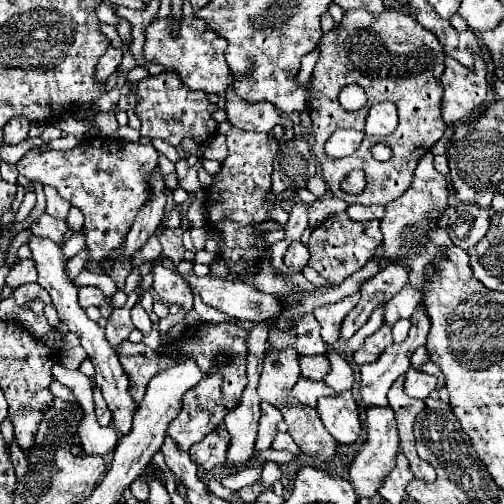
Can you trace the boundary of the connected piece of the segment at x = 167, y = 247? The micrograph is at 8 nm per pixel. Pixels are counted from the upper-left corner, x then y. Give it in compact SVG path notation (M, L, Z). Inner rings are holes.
M176 227L176 229L166 229L164 235L160 237L160 243L162 243L162 253L172 259L174 265L178 265L182 259L184 259L184 245L182 245L182 229Z

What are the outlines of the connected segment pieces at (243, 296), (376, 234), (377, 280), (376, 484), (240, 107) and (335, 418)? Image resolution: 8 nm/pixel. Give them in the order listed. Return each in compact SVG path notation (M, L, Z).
M194 273L190 275L184 275L186 283L190 285L190 289L194 293L198 293L202 297L202 301L210 307L216 307L232 317L238 317L242 321L262 321L262 319L268 319L268 317L276 317L276 313L280 313L280 301L276 297L270 297L262 291L256 291L252 285L248 283L240 283L240 281L230 281L230 279L220 279L216 275L204 275L204 277L198 277Z
M338 213L322 221L318 227L314 227L310 235L310 243L308 243L308 249L310 249L308 265L314 267L330 285L340 285L376 255L380 241L382 241L382 233L380 233L378 219L352 221L348 219L346 213Z
M390 263L386 265L380 273L376 273L370 281L366 281L360 289L362 297L358 305L344 317L342 329L340 329L340 339L348 341L366 321L368 317L390 297L400 293L404 285L408 283L408 269L404 269L400 263Z
M372 407L366 413L366 441L360 445L360 451L356 453L348 473L350 473L350 483L356 491L356 497L372 497L378 493L382 487L386 475L394 469L394 459L398 453L398 429L396 429L396 419L390 407Z
M226 89L226 113L228 121L244 131L266 131L270 133L274 125L281 125L284 128L293 128L293 122L288 118L278 117L274 105L268 105L266 101L260 103L246 103L236 97L234 89Z
M350 391L332 395L332 397L320 397L316 411L320 413L320 419L328 433L338 441L352 445L360 435L360 419L358 419L358 407Z

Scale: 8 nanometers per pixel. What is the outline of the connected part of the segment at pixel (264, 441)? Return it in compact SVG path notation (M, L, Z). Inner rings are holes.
M262 403L262 417L260 417L260 429L258 429L258 439L256 439L256 451L270 449L270 445L278 433L280 421L282 421L282 413L274 405Z

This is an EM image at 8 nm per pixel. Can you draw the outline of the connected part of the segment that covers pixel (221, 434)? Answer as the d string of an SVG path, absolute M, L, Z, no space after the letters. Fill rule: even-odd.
M218 427L190 449L190 457L194 463L200 463L206 471L210 471L212 467L222 465L226 461L228 445L230 445L230 435L226 427Z

